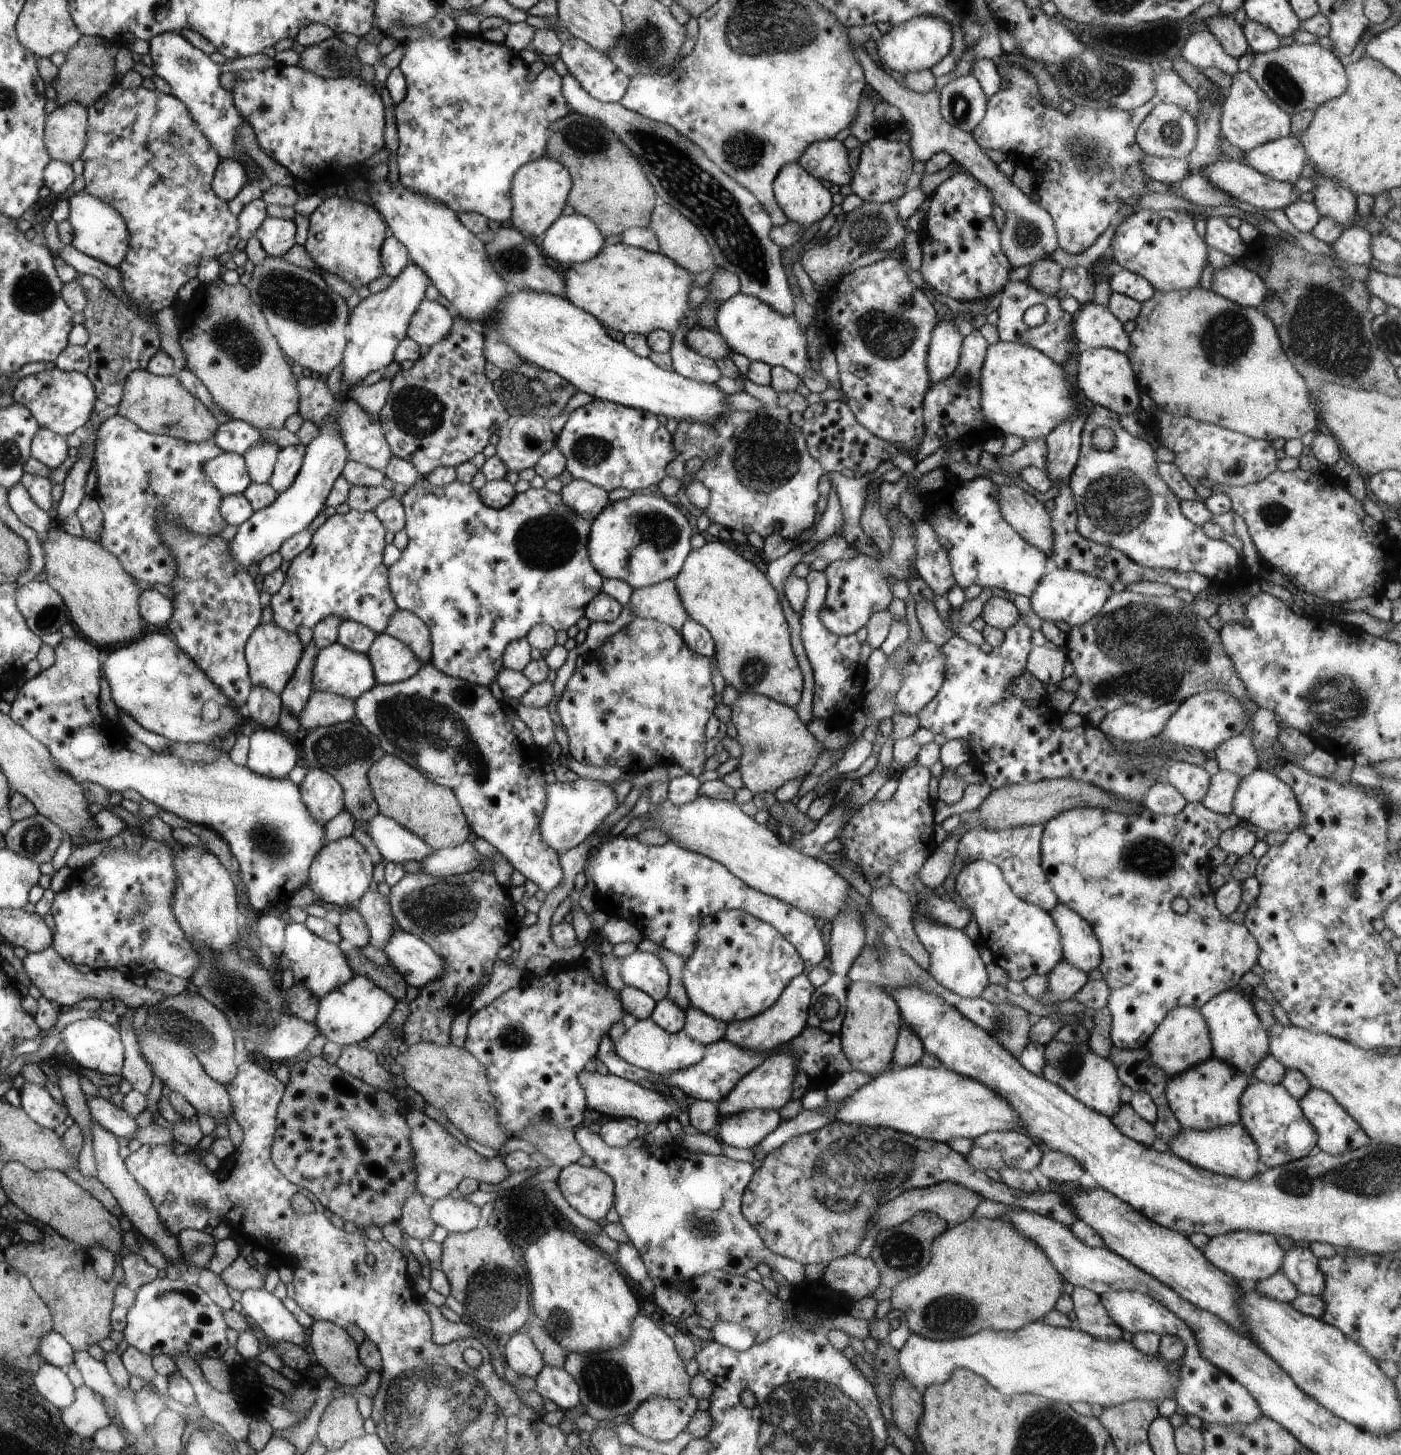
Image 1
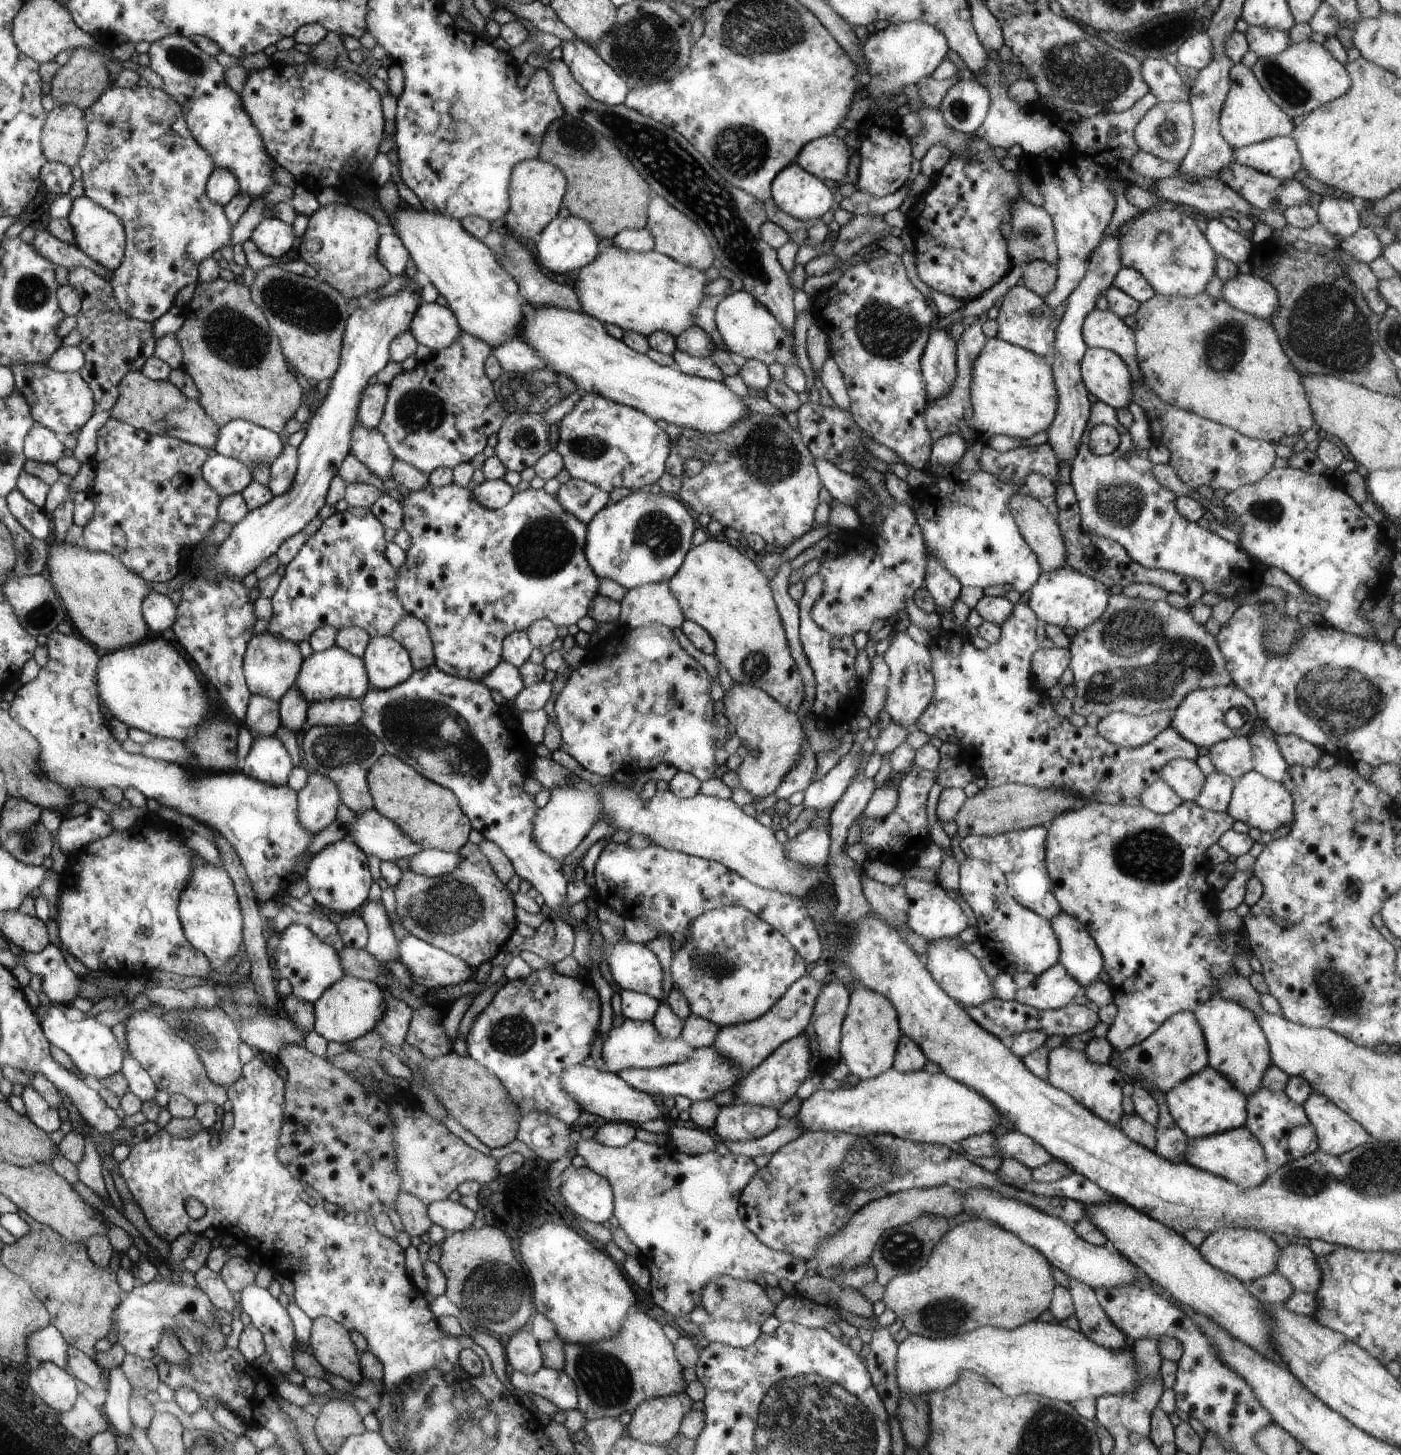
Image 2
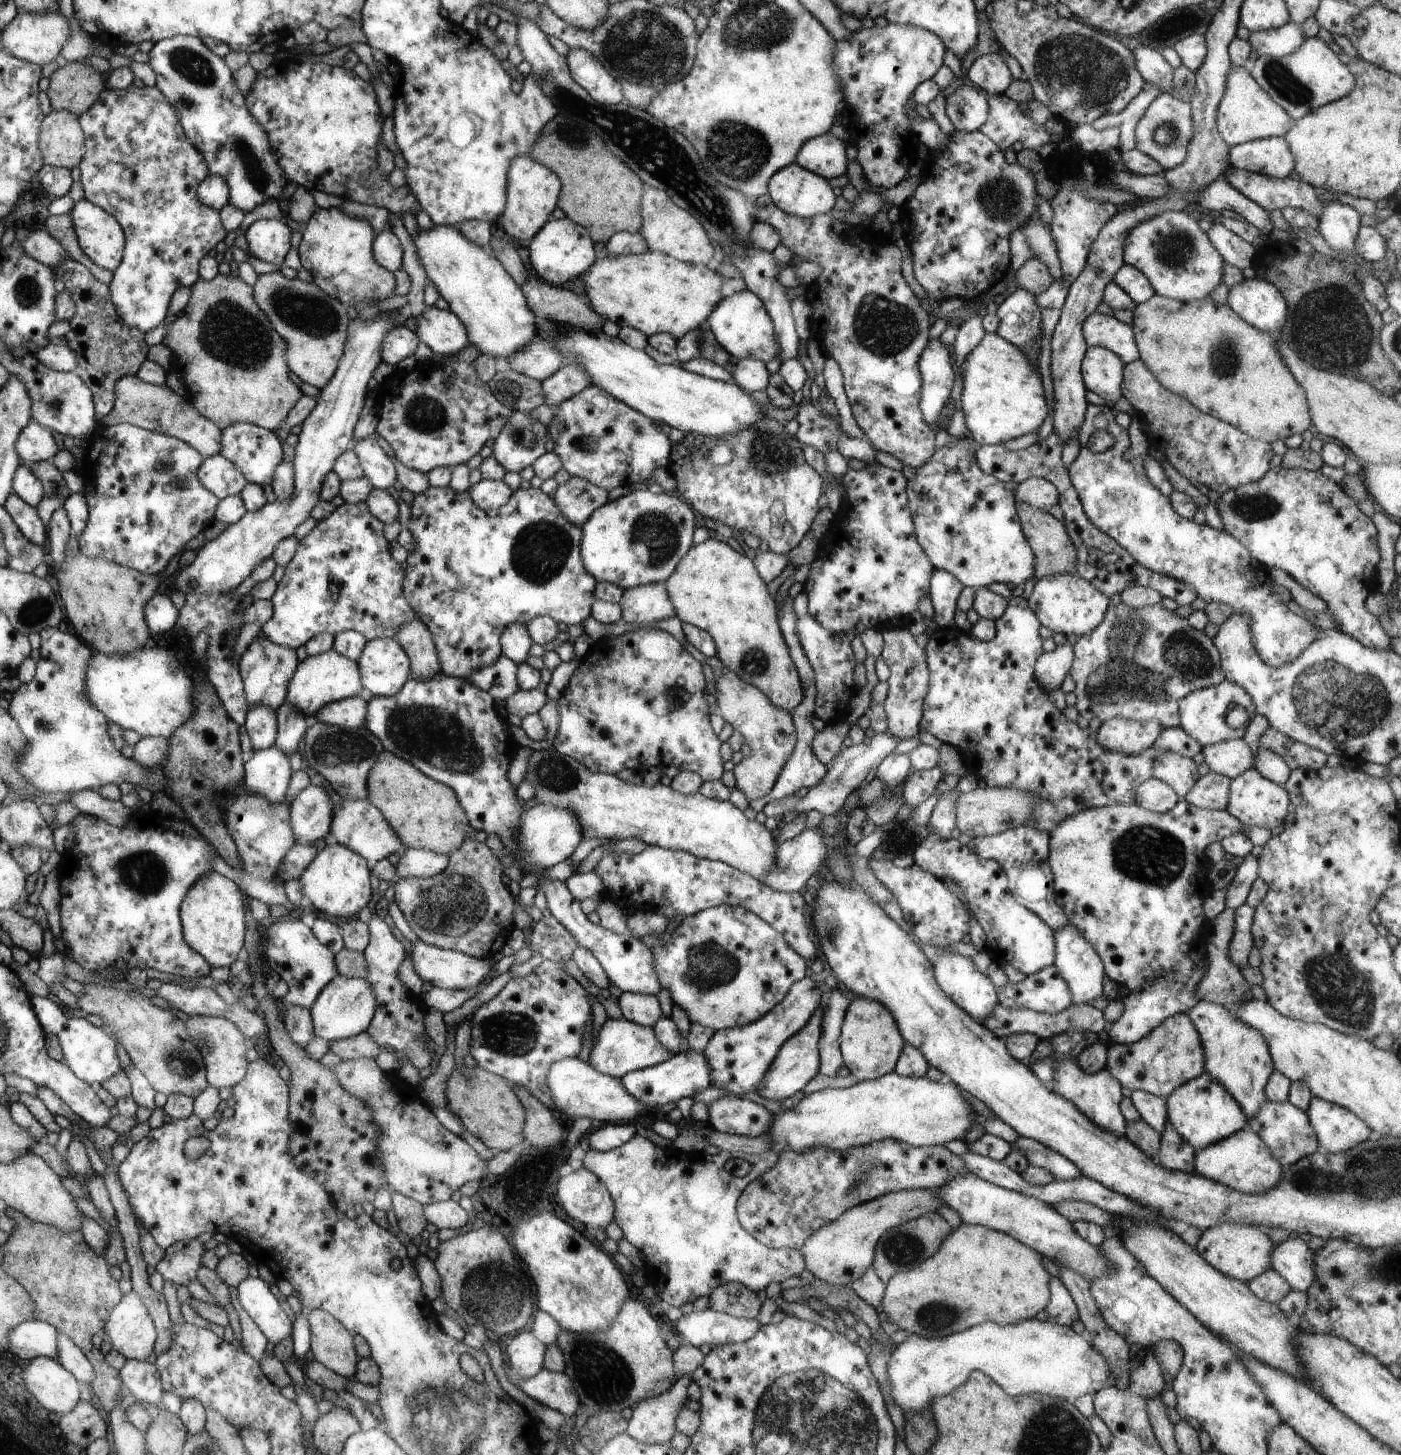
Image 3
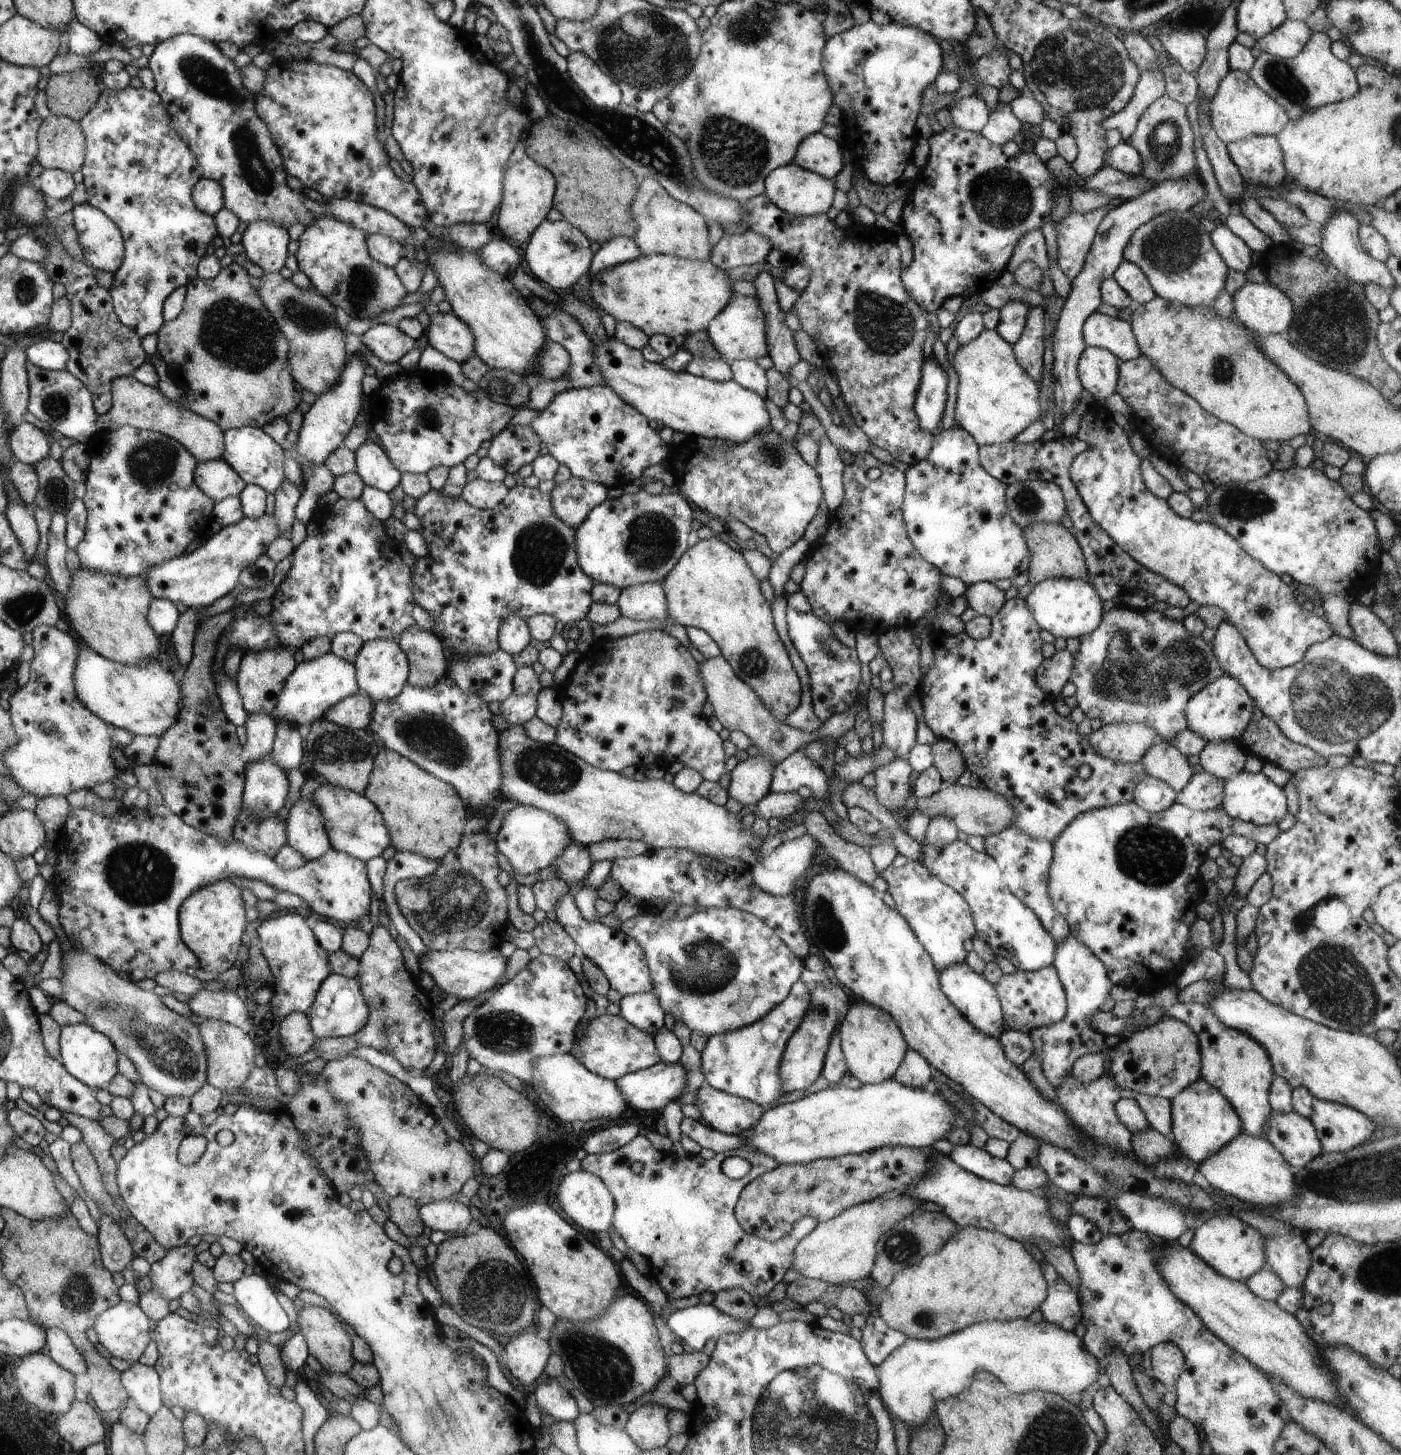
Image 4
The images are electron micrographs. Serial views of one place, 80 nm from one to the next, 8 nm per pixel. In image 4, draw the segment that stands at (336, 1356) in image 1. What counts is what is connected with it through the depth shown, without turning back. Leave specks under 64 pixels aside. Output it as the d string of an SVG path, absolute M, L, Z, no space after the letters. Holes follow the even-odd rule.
M304 1303L304 1308L297 1314L295 1331L305 1334L309 1354L317 1358L324 1371L347 1375L353 1370L353 1340L340 1320L328 1310Z

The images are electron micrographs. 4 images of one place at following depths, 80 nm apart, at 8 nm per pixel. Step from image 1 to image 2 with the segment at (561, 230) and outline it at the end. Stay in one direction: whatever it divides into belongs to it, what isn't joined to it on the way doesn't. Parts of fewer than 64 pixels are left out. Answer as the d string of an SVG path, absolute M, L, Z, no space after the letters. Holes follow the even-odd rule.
M569 215L566 218L554 219L540 236L536 238L536 260L542 269L554 274L564 274L578 270L593 262L600 252L600 238L593 225L582 217Z

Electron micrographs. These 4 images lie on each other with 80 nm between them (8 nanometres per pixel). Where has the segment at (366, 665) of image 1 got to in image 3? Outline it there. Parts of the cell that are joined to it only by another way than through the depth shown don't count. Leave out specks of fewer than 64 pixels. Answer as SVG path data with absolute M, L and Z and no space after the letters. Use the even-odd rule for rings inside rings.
M332 648L321 655L310 655L300 662L289 684L286 701L306 716L315 716L322 707L334 701L359 697L364 687L363 678L357 661Z

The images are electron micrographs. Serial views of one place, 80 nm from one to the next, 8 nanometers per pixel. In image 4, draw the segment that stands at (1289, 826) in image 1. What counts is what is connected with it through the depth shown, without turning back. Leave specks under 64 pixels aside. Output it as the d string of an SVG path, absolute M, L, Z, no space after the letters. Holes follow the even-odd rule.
M1262 771L1239 772L1225 782L1224 800L1221 808L1228 816L1257 825L1277 825L1287 814L1284 789L1274 784Z

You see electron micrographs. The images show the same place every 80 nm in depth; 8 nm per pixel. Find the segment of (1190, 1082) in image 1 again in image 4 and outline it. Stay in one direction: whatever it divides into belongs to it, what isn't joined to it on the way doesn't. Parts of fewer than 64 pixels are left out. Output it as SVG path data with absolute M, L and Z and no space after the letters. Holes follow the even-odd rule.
M1204 1079L1181 1090L1171 1099L1171 1136L1176 1147L1199 1165L1242 1132L1242 1123L1227 1098Z

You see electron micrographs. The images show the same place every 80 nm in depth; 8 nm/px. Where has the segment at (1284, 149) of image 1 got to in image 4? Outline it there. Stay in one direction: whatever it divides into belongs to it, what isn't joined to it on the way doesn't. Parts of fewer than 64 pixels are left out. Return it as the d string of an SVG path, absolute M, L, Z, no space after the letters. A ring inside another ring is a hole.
M1274 135L1249 136L1227 144L1246 183L1277 187L1286 180L1283 152Z

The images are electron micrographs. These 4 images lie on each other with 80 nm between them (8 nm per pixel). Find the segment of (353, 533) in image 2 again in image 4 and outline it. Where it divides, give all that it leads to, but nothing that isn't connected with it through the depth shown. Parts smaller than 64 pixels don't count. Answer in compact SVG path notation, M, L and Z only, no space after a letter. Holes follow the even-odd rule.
M340 497L335 504L325 505L322 508L314 510L313 516L307 522L307 537L291 554L292 565L271 599L273 609L270 613L269 620L272 621L273 632L277 634L277 639L281 644L286 648L298 651L304 647L306 643L309 643L310 640L320 639L322 637L332 638L333 635L345 632L354 633L365 642L376 639L395 639L397 636L406 632L406 630L409 630L410 627L418 627L429 631L434 630L435 622L432 614L425 608L422 608L415 600L416 590L414 590L414 588L416 588L416 585L410 582L410 568L408 568L408 566L402 562L402 558L400 558L400 552L398 552L400 542L396 542L394 538L387 535L385 523L378 520L377 517L365 507L365 503L359 499L350 500Z

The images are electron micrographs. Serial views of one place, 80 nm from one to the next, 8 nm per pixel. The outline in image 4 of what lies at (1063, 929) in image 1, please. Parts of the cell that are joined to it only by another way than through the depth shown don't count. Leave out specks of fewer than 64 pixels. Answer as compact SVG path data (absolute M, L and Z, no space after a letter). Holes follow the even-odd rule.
M1072 934L1068 935L1062 942L1057 944L1052 965L1057 970L1060 982L1066 993L1067 1013L1059 1023L1050 1025L1049 1027L1038 1027L1032 1032L1029 1032L1029 1035L1032 1037L1035 1046L1034 1055L1039 1056L1044 1076L1048 1079L1049 1084L1056 1088L1062 1082L1064 1076L1071 1072L1072 1065L1077 1058L1080 1058L1080 1056L1086 1053L1104 1051L1108 1048L1104 1041L1106 1036L1094 1030L1089 1025L1089 1016L1100 1011L1099 1007L1102 1006L1102 1003L1108 998L1114 984L1108 978L1106 967L1102 964L1102 961L1086 946L1086 944L1080 942Z

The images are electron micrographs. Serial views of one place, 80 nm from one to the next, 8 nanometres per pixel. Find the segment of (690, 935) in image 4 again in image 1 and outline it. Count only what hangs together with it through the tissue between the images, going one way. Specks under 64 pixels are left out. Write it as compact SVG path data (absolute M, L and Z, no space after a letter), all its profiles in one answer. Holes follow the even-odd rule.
M739 909L705 917L696 946L693 956L685 960L681 984L691 1005L726 1023L765 1012L796 976L806 972L798 952L780 932Z

